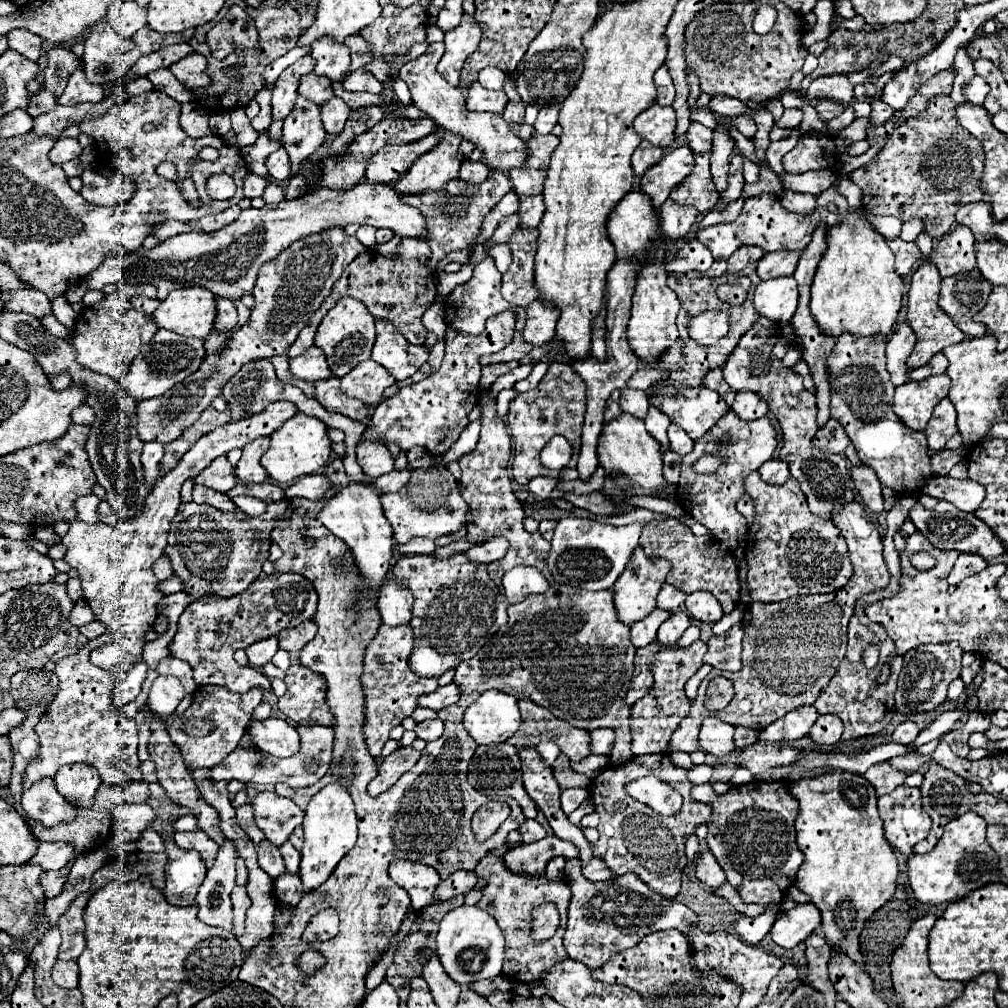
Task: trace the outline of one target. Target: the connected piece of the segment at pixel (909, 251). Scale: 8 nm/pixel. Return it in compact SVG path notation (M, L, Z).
M895 239L895 241L889 241L889 247L895 253L895 273L901 277L909 275L919 267L919 263L923 263L923 255L915 243Z

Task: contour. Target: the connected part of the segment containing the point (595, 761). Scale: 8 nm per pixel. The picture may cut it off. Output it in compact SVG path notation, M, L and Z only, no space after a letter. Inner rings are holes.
M591 755L591 757L585 759L585 763L583 763L583 761L581 761L581 763L571 763L571 767L573 767L575 771L587 775L589 779L597 777L597 773L599 773L601 769L605 769L607 765L609 765L609 757L607 757L607 755Z

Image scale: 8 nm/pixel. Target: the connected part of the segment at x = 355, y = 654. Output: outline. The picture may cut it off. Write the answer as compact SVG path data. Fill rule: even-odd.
M291 499L289 509L279 521L279 525L273 531L273 543L277 543L283 551L283 557L275 563L275 569L281 573L301 573L305 579L309 579L317 591L319 607L313 615L313 623L317 625L317 635L313 641L301 649L299 659L301 665L307 669L319 673L327 681L327 705L333 715L333 731L335 731L335 745L333 745L333 763L327 771L327 775L321 779L325 785L329 781L337 781L337 765L345 761L345 757L353 757L353 765L359 765L359 759L363 759L365 735L363 735L363 723L365 723L365 697L363 697L363 685L359 681L363 673L363 653L369 641L377 635L377 629L381 625L381 617L377 611L377 595L367 597L363 591L369 591L369 587L361 581L361 575L357 573L357 567L353 563L353 553L349 553L349 547L329 533L319 521L313 517L321 511L323 501L309 501L309 499ZM307 533L307 537L313 539L313 545L307 547L301 535ZM345 563L347 571L339 571L335 565Z

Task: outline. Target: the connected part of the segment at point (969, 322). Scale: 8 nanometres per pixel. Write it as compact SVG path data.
M979 269L957 273L941 281L939 307L967 337L981 337L987 333L987 327L983 323L975 323L973 315L985 307L989 293L991 283L979 273Z

